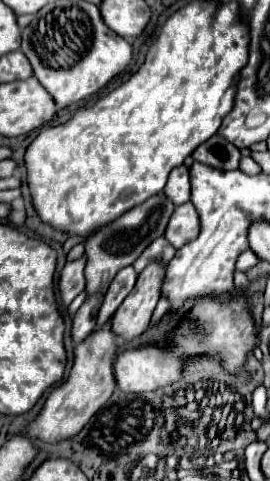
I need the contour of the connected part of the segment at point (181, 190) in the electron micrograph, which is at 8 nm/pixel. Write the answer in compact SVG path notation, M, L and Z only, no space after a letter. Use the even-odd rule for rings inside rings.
M180 166L170 172L168 184L164 186L164 194L174 202L174 204L184 204L190 200L190 176L188 168Z

